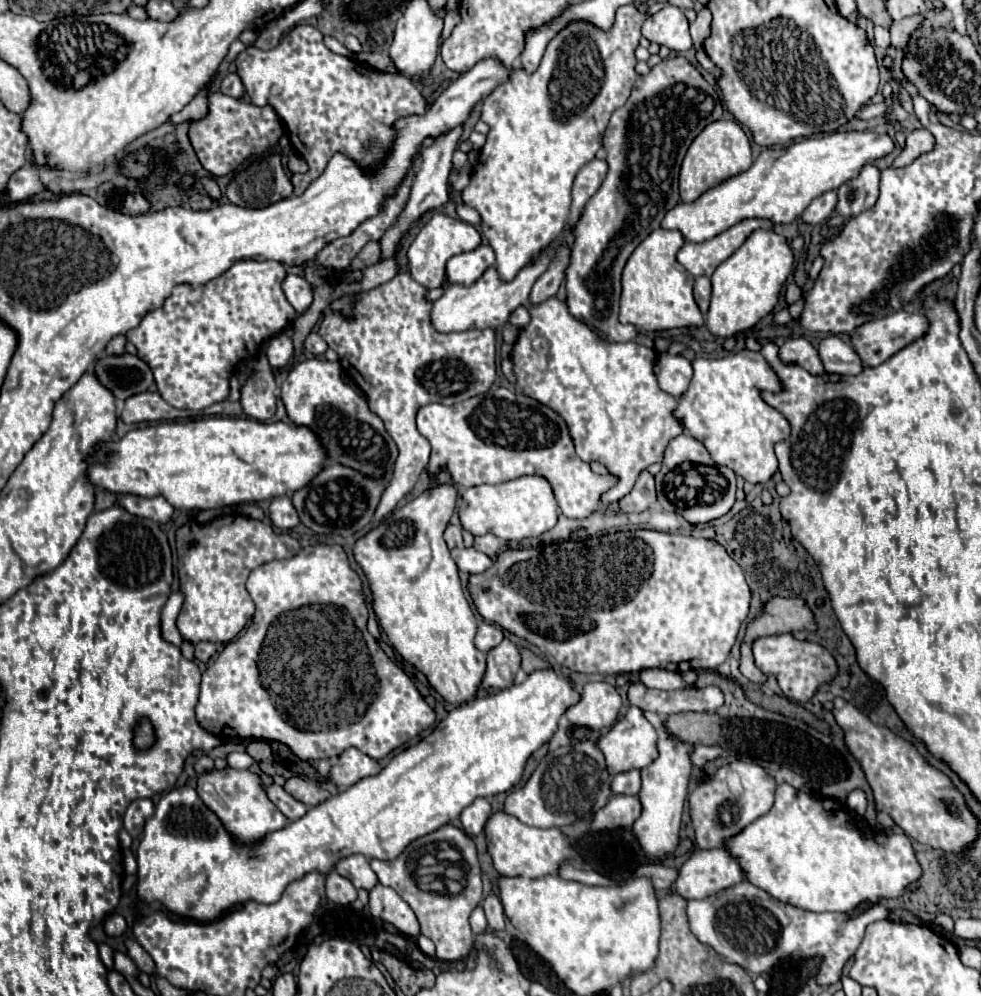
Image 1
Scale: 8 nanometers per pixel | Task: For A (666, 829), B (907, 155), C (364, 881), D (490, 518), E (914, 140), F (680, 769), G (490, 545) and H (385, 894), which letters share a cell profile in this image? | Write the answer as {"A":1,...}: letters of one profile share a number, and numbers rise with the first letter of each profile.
{"A":1,"B":2,"C":3,"D":4,"E":2,"F":1,"G":5,"H":6}

